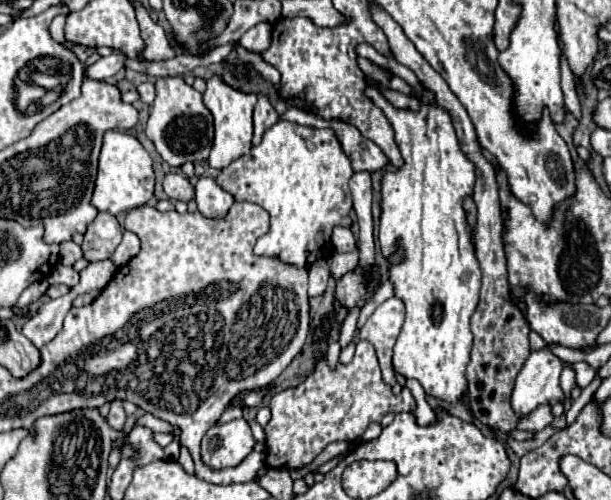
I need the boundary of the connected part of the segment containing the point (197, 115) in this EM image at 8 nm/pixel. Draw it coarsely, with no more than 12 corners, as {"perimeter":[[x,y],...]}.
{"perimeter":[[158,78],[144,130],[172,168],[204,162],[214,140],[202,94]]}

